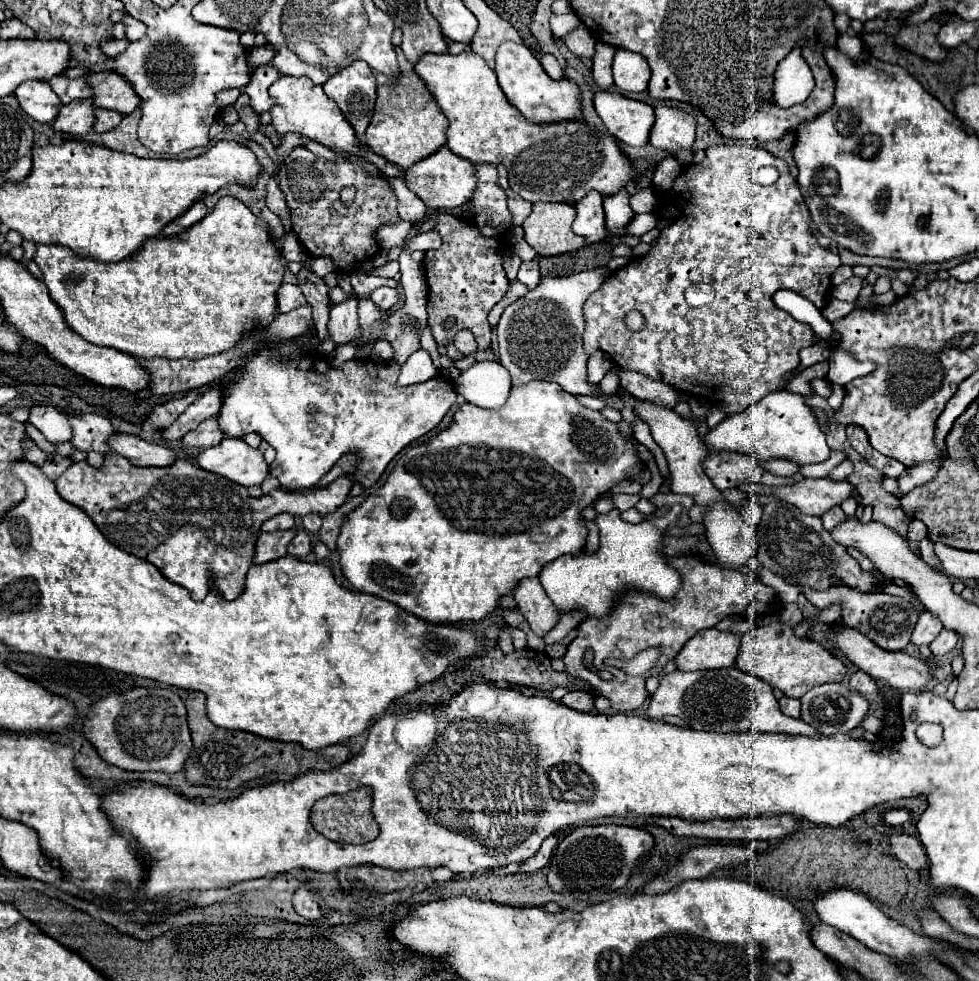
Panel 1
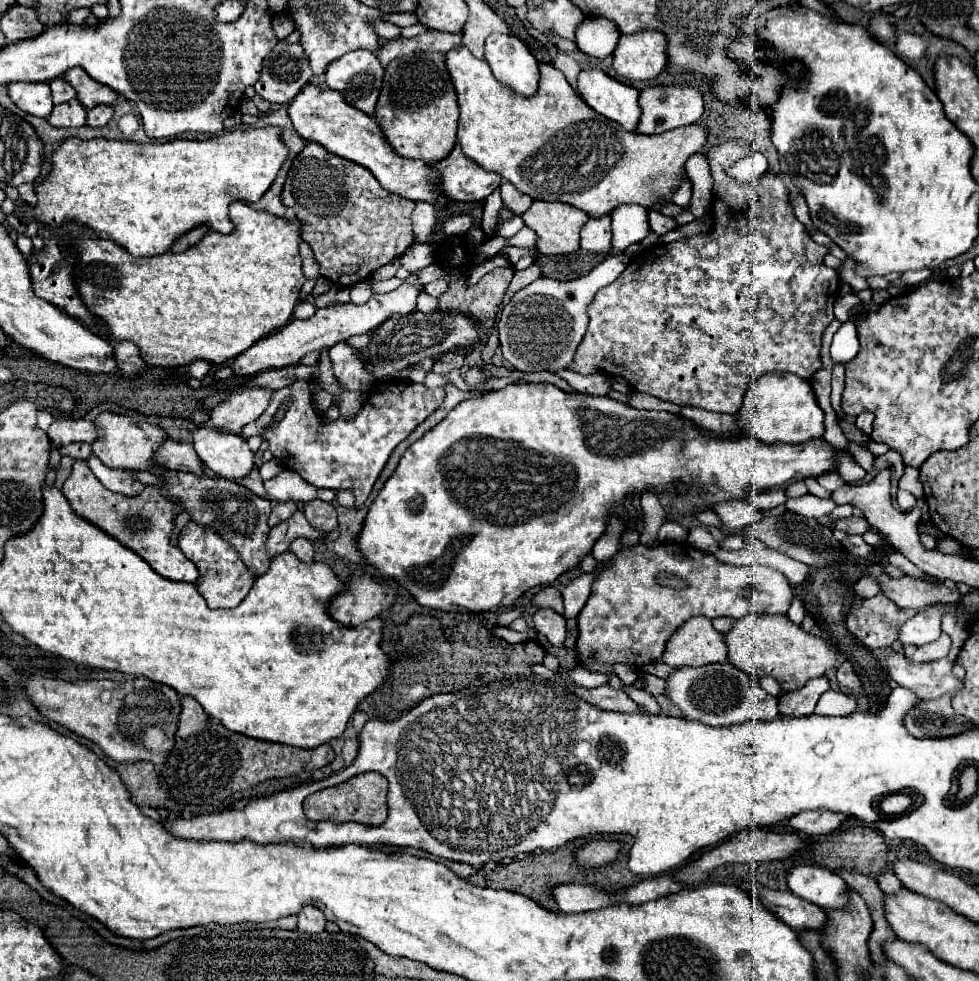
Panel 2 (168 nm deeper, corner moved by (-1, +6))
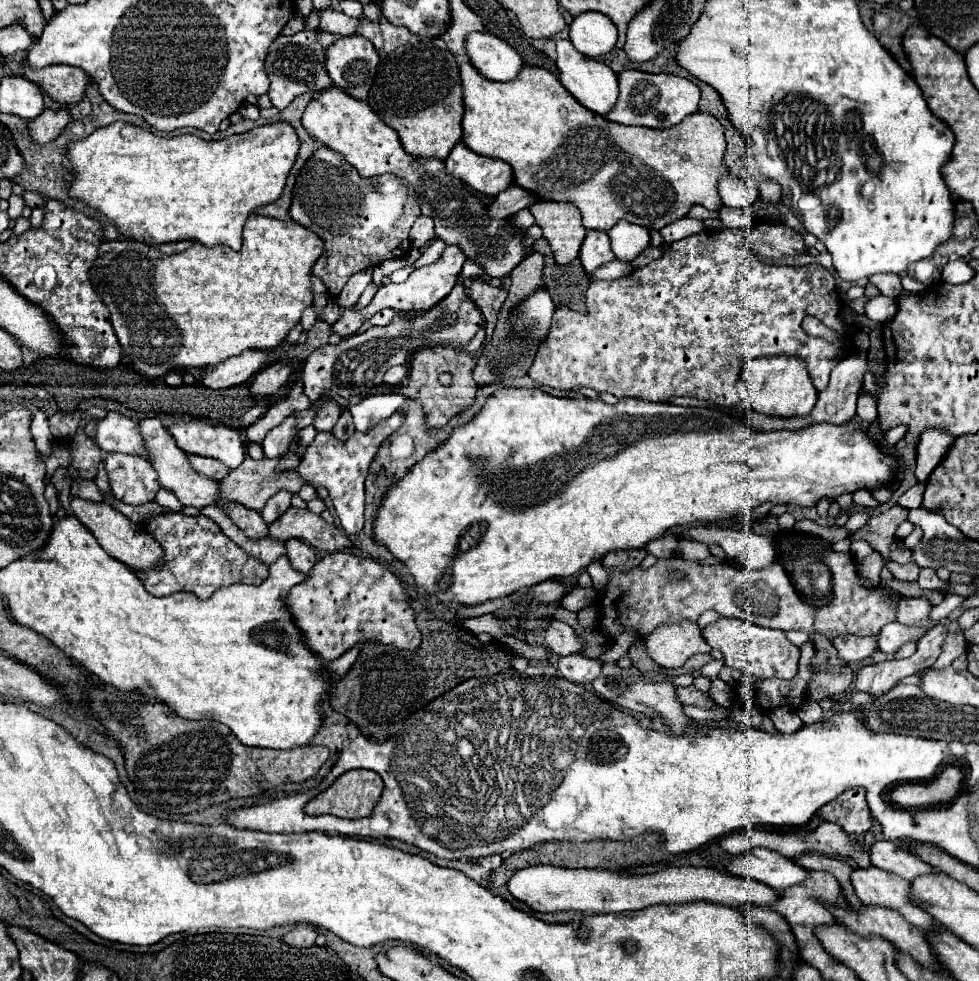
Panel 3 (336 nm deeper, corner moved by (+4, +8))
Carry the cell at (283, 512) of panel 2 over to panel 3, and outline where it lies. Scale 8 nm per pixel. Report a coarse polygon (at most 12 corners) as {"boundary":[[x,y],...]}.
{"boundary":[[291,492],[271,496],[261,510],[267,524],[273,524],[291,508]]}

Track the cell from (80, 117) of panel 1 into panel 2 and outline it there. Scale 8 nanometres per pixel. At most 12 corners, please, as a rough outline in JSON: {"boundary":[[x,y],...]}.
{"boundary":[[74,100],[56,104],[48,122],[56,128],[86,124],[86,108]]}

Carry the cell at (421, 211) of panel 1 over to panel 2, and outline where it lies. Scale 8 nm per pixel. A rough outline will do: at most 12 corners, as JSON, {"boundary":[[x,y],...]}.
{"boundary":[[428,202],[412,210],[414,242],[430,242],[438,214]]}

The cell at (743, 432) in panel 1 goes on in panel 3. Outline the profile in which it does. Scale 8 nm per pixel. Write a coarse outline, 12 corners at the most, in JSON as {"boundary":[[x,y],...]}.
{"boundary":[[797,356],[749,360],[749,406],[807,416],[817,390]]}

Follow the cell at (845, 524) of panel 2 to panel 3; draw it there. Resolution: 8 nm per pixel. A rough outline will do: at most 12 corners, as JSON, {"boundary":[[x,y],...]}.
{"boundary":[[893,506],[853,534],[889,558],[897,526],[907,508]]}

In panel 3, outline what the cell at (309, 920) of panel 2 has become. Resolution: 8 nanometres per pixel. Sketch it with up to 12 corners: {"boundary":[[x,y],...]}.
{"boundary":[[297,924],[281,940],[295,948],[315,944],[317,932],[309,924]]}

